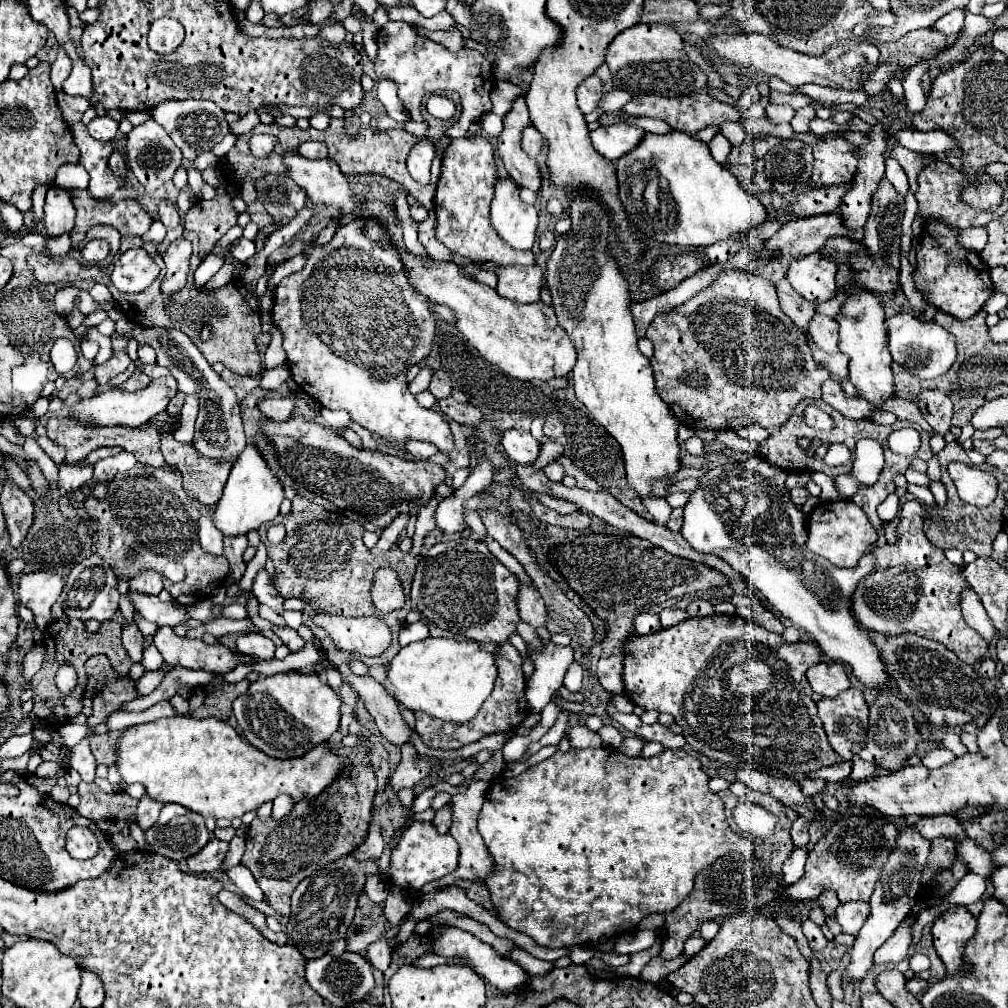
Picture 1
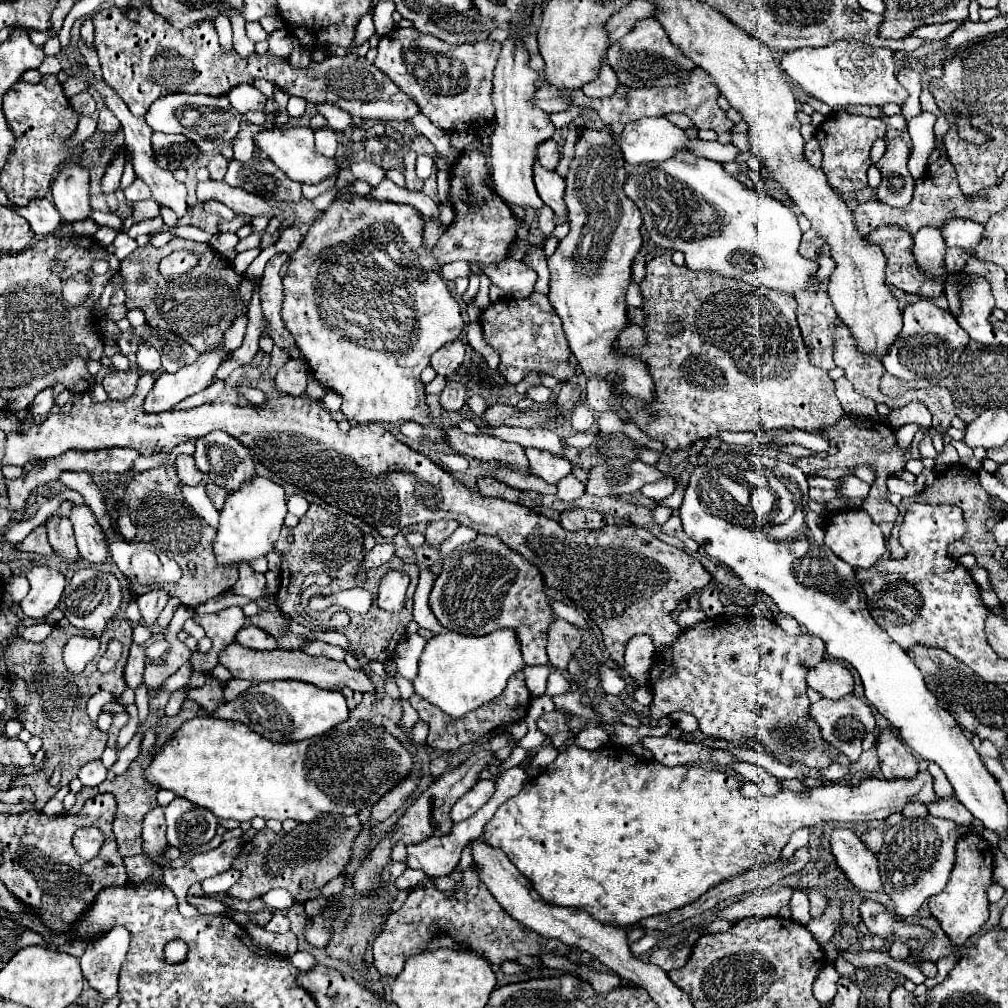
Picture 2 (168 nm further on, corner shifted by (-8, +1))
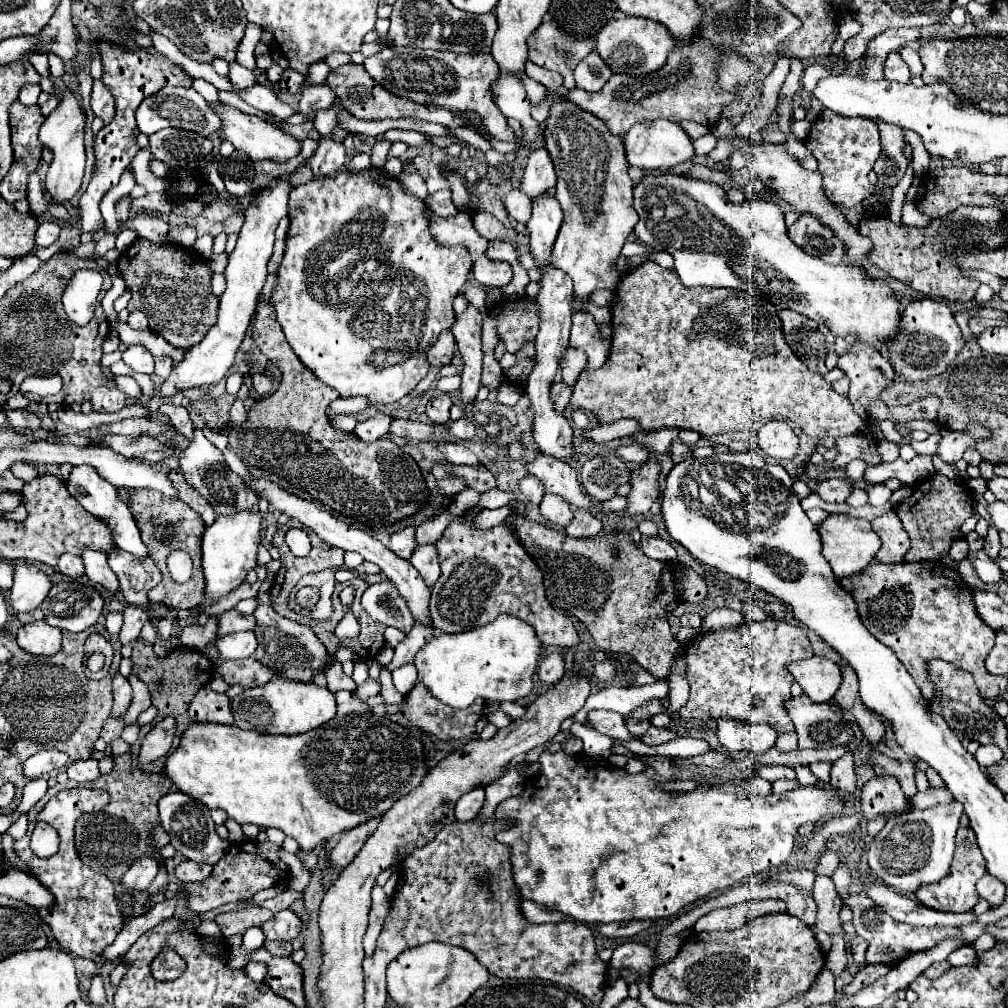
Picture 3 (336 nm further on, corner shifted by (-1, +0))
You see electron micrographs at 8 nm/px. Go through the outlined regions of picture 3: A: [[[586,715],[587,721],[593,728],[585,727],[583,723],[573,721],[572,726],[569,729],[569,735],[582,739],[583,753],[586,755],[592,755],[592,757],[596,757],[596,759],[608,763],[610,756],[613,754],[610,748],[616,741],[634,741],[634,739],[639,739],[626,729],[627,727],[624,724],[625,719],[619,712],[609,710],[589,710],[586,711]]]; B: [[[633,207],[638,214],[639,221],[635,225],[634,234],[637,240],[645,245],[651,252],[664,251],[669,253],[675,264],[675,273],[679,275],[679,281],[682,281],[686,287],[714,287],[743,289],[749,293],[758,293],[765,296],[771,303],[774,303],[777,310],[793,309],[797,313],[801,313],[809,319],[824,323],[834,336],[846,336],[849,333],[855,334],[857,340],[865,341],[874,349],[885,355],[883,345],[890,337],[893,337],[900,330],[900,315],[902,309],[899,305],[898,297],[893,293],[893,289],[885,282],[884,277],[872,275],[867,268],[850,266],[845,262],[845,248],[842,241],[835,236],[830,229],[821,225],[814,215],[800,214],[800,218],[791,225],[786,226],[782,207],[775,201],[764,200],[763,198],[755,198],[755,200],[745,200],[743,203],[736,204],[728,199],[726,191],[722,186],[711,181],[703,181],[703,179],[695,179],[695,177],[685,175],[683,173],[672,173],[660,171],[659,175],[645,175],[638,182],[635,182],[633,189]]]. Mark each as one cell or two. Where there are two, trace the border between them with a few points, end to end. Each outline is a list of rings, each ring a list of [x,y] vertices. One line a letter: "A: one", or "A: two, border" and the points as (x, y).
A: two, border (593, 729), (606, 734), (615, 742)
B: two, border (789, 227), (787, 229), (787, 236), (804, 252), (829, 264), (844, 262)

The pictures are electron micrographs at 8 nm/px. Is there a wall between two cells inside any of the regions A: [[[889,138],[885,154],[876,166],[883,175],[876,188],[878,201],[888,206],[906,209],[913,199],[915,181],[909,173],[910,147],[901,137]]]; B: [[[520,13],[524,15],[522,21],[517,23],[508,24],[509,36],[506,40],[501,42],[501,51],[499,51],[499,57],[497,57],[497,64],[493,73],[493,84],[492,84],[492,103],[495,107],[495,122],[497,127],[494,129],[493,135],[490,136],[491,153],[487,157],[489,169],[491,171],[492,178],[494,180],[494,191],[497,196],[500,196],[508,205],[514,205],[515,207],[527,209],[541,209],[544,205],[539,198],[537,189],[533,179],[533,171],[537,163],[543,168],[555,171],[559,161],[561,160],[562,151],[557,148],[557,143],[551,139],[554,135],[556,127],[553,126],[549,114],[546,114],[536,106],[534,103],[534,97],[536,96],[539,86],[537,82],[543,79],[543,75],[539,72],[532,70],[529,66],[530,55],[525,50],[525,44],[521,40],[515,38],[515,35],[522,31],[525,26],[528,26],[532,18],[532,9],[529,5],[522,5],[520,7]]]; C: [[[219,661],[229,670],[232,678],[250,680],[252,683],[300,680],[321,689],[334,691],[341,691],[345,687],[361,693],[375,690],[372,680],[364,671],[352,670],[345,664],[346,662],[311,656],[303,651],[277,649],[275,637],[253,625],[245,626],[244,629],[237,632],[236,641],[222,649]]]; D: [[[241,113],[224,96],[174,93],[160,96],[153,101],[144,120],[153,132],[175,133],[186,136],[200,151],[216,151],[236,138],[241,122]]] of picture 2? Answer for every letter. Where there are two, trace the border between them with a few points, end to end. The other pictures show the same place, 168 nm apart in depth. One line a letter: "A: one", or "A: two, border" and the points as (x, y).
A: one
B: two, border (550, 139), (543, 141), (537, 147), (538, 162)
C: two, border (236, 641), (251, 649), (276, 649)
D: one

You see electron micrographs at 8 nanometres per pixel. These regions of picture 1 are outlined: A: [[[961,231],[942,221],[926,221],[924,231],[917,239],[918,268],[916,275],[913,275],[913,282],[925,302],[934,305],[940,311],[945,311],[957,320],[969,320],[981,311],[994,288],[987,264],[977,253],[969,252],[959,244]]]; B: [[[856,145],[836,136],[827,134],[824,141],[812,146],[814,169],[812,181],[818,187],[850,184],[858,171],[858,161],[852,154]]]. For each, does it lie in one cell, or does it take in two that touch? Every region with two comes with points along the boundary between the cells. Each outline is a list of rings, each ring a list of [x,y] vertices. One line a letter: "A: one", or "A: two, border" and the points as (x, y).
A: one
B: one

